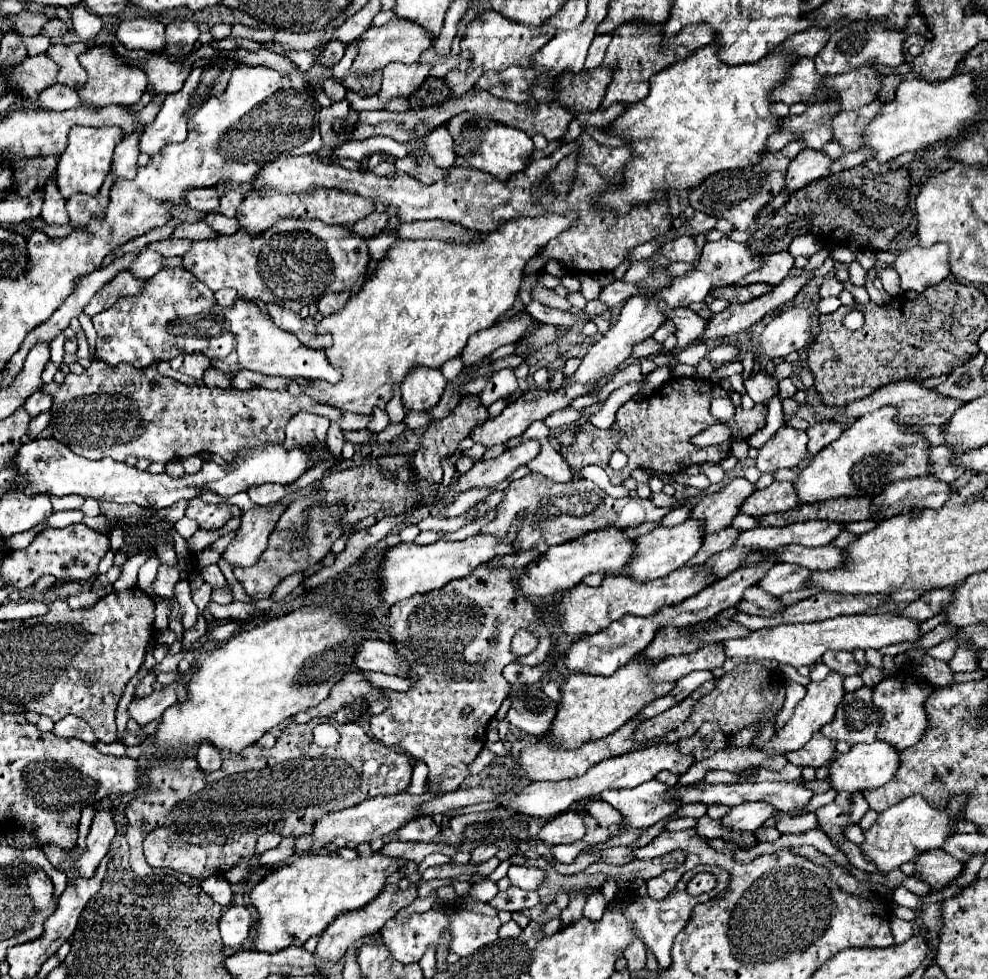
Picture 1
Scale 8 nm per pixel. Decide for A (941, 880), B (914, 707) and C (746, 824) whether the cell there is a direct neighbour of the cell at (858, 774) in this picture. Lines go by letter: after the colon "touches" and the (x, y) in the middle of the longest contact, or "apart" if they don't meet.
A: apart
B: touches (888, 744)
C: apart

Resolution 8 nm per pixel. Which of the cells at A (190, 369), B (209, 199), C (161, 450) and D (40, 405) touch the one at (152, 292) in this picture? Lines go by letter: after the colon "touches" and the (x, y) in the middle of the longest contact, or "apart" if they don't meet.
A: touches (193, 353)
B: apart
C: touches (124, 362)
D: apart

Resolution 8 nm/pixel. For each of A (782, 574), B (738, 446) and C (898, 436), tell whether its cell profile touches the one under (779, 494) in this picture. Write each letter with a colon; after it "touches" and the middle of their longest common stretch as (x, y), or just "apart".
A: apart
B: apart
C: touches (795, 493)

